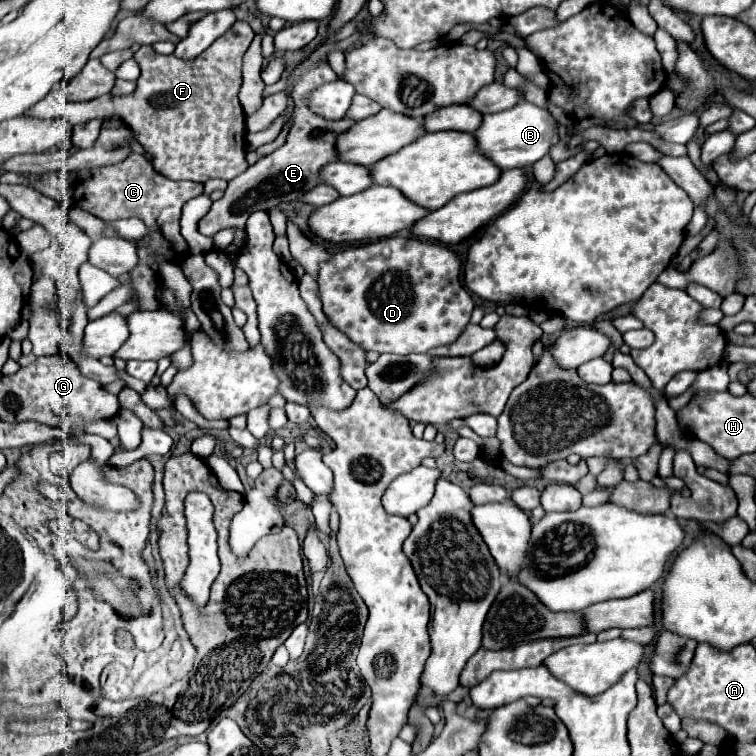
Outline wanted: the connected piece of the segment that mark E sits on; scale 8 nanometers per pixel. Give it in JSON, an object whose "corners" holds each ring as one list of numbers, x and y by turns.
{"corners":[[295,108,293,126,289,130,287,142,271,152,269,156,261,158,257,164,249,166,243,174,229,180,229,186,221,200,213,202,211,210,199,220,199,232,203,236,215,236,223,228,243,228,249,214,255,210,267,210,279,206,283,202,299,200,307,190,321,184,321,168,329,162,337,160,337,136,347,132,355,120,341,118,341,120,325,120,313,114,309,108,299,110]]}

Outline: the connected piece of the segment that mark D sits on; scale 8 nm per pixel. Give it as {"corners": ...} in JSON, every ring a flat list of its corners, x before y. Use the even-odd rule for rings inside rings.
{"corners":[[391,236,373,244,349,246,319,266,319,298,329,322,365,352,427,354,435,346,451,344,469,324,475,302,461,282,461,258,441,242]]}

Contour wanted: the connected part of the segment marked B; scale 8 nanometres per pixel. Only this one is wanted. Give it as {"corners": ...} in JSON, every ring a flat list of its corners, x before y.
{"corners":[[523,100,509,110,497,114,485,114,481,128,475,132,475,138,479,142,479,150,489,160,493,160,501,170,527,168,533,166,537,160,541,160,543,156,547,156,551,146,559,142,557,128,559,126,555,118,549,114,549,110]]}

